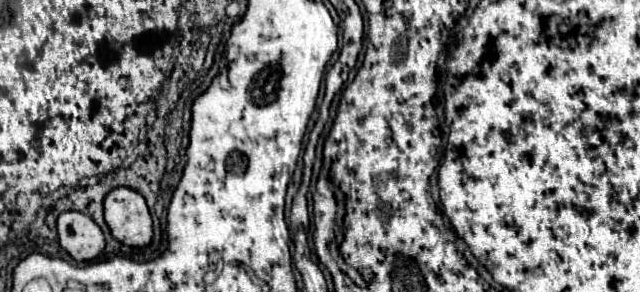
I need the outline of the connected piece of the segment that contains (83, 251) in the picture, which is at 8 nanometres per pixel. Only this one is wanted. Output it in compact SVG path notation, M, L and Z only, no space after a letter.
M62 212L58 216L60 246L78 262L94 260L106 246L100 226L82 212Z

